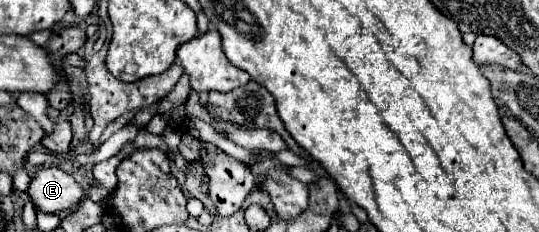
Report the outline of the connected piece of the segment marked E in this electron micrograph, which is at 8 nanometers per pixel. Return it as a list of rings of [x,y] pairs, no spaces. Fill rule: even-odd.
[[[59,167],[37,169],[31,175],[27,195],[41,213],[61,213],[75,209],[85,197],[77,181]]]

